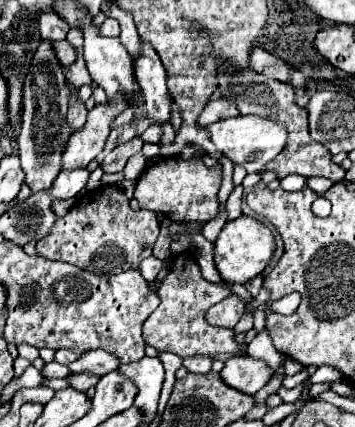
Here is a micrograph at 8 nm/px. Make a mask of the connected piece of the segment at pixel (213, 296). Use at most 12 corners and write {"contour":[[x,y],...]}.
{"contour":[[192,252],[172,258],[146,344],[186,356],[242,354],[232,330],[206,322],[232,296],[202,278]]}

